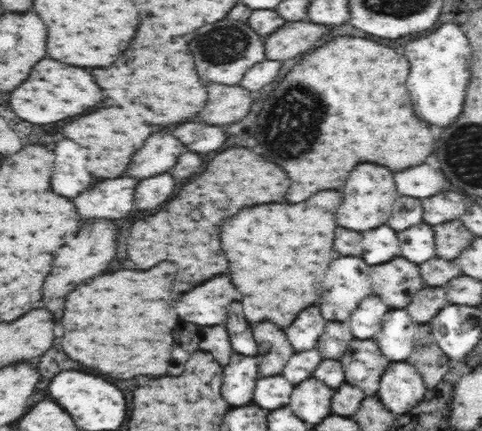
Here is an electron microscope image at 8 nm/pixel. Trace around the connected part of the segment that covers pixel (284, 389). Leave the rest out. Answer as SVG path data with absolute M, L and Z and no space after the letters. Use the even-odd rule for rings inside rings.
M260 376L254 390L254 403L270 411L286 406L292 388L294 386L284 376Z

